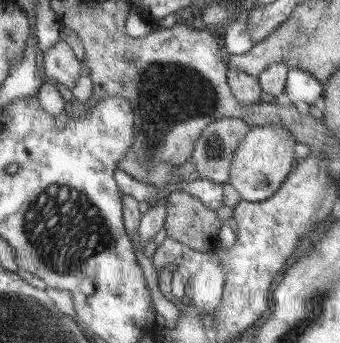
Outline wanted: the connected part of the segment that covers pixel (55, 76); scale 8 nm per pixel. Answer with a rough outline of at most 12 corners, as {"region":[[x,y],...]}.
{"region":[[60,40],[42,52],[44,82],[74,88],[80,60]]}

